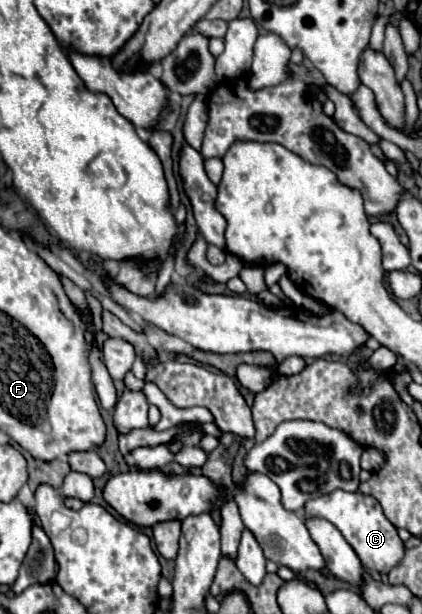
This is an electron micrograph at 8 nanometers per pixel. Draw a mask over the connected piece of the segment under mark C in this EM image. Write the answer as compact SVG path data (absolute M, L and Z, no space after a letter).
M332 491L328 495L310 499L304 507L304 517L322 517L330 521L350 543L350 547L356 551L360 557L362 565L368 567L368 571L378 571L378 573L388 573L394 565L400 563L404 555L402 539L396 533L396 527L386 519L380 503L362 493L346 493L346 491Z

